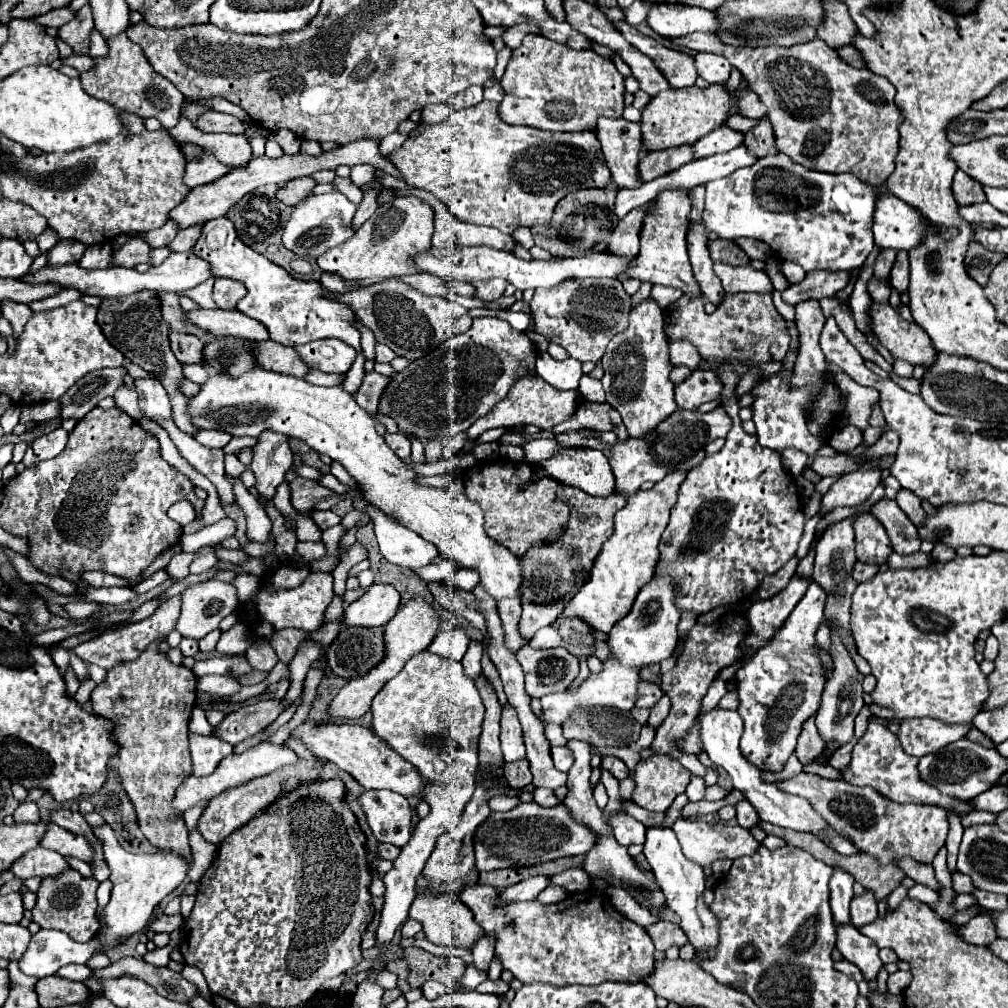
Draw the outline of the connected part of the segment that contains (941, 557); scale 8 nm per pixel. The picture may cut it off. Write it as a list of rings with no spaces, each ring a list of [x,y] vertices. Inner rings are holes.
[[[936,544],[934,550],[932,550],[932,558],[938,560],[938,562],[948,562],[956,556],[956,550],[950,548],[950,546],[942,546],[942,544]]]

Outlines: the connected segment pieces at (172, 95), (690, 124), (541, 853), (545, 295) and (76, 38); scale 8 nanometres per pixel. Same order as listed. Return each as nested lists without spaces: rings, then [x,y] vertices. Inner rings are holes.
[[[126,32],[110,38],[108,46],[110,46],[110,54],[106,58],[96,58],[96,66],[80,74],[82,88],[90,96],[116,104],[120,110],[132,112],[140,118],[156,116],[164,130],[172,130],[180,120],[180,108],[184,102],[182,92],[178,92],[174,84],[170,84],[164,76],[160,76],[150,66],[142,50],[132,40],[128,40]]]
[[[698,86],[690,88],[668,88],[662,94],[654,96],[648,106],[642,110],[642,148],[646,152],[666,150],[674,146],[694,144],[708,132],[716,130],[726,122],[730,116],[730,108],[734,104],[734,98],[726,92],[724,86],[708,86],[706,90],[700,90]]]
[[[522,802],[510,812],[492,812],[474,834],[474,854],[478,870],[524,868],[540,862],[550,862],[564,856],[586,854],[596,842],[596,836],[582,824],[576,824],[564,804],[542,808],[536,802]]]
[[[586,278],[566,280],[562,286],[550,290],[536,290],[530,300],[536,332],[548,342],[560,344],[570,358],[580,362],[598,362],[614,334],[628,326],[630,296],[624,292],[618,280],[610,278]]]
[[[88,4],[78,10],[78,16],[72,22],[58,28],[60,40],[64,40],[74,50],[74,54],[80,56],[86,56],[90,50],[90,32],[92,32],[92,12]]]

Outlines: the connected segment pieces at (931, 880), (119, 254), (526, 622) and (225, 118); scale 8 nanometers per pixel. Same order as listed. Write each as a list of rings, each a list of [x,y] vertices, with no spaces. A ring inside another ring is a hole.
[[[898,858],[896,864],[898,864],[898,866],[906,872],[906,876],[910,876],[914,882],[924,884],[924,886],[940,892],[940,886],[938,886],[938,882],[936,882],[936,878],[934,878],[934,868],[932,868],[930,864],[918,864],[918,862],[912,860],[912,858]]]
[[[139,232],[134,235],[137,238],[130,238],[122,248],[114,250],[114,262],[122,268],[134,268],[136,264],[150,264],[150,246],[146,242],[140,242],[144,239],[144,233]]]
[[[526,602],[526,604],[522,604],[524,610],[522,610],[522,618],[518,622],[518,632],[528,642],[538,628],[550,626],[556,620],[556,616],[564,610],[564,606],[566,606],[566,602],[552,602],[552,604]]]
[[[208,112],[198,120],[202,132],[226,132],[226,134],[244,134],[244,122],[222,112]]]

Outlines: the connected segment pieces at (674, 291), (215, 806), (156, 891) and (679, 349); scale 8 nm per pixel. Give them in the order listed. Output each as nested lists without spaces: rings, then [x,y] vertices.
[[[654,286],[652,292],[650,292],[650,298],[654,302],[658,302],[660,308],[666,308],[668,304],[676,302],[680,296],[682,296],[682,290],[678,290],[678,288],[666,288],[666,286]]]
[[[288,738],[284,742],[284,746],[292,748],[300,762],[292,764],[292,766],[282,766],[282,770],[274,770],[274,774],[266,774],[266,776],[258,776],[252,778],[250,782],[236,786],[234,790],[226,790],[226,794],[220,794],[218,798],[212,798],[208,802],[208,808],[204,810],[204,814],[200,816],[198,828],[204,836],[204,840],[212,842],[214,846],[220,846],[220,842],[230,836],[236,828],[240,828],[242,824],[250,822],[250,818],[254,818],[262,808],[270,806],[272,802],[276,802],[280,796],[288,794],[290,790],[306,784],[306,782],[314,782],[320,776],[320,768],[318,768],[318,758],[314,754],[310,754],[310,750],[306,750],[306,746],[302,746],[302,742],[298,742],[298,738]]]
[[[110,824],[90,826],[90,828],[92,828],[92,834],[102,842],[104,858],[112,870],[110,874],[110,882],[114,884],[112,898],[102,918],[108,928],[96,934],[96,938],[100,940],[100,946],[108,946],[108,944],[116,944],[118,938],[122,936],[130,938],[134,932],[142,932],[150,920],[152,910],[186,880],[186,874],[192,868],[192,864],[180,854],[174,854],[172,850],[158,850],[154,854],[130,854],[118,844]]]
[[[668,338],[668,350],[670,350],[672,366],[686,366],[690,370],[698,368],[700,354],[698,354],[698,350],[694,350],[694,346],[690,342],[686,342],[686,338],[684,340]]]

